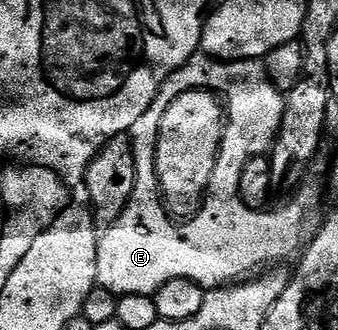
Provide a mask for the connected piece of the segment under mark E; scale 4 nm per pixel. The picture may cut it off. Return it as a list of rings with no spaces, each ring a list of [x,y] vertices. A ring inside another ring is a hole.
[[[201,55],[178,69],[165,82],[161,92],[153,100],[153,106],[133,124],[131,140],[135,159],[134,190],[131,191],[130,201],[119,215],[118,221],[100,234],[97,242],[97,285],[102,289],[110,289],[112,293],[118,295],[152,295],[159,291],[159,287],[163,287],[163,283],[171,279],[191,279],[208,291],[240,282],[266,267],[277,267],[285,263],[281,261],[292,262],[304,250],[318,224],[317,212],[321,209],[320,191],[315,186],[309,185],[310,183],[302,184],[301,188],[292,194],[291,199],[286,200],[289,202],[282,209],[269,207],[264,211],[247,208],[240,199],[239,191],[239,179],[243,175],[243,167],[247,167],[247,163],[253,157],[260,157],[272,150],[273,143],[281,132],[284,110],[285,97],[267,80],[264,68],[257,61],[218,61]],[[189,89],[210,89],[214,94],[219,95],[226,106],[233,105],[233,110],[230,108],[227,113],[225,135],[221,139],[221,155],[217,158],[217,172],[211,179],[201,210],[192,219],[177,224],[165,212],[162,198],[159,196],[157,132],[169,102]]]

